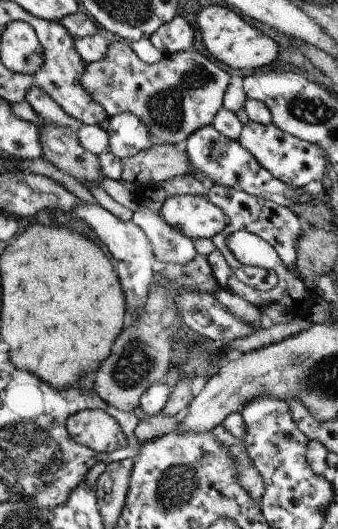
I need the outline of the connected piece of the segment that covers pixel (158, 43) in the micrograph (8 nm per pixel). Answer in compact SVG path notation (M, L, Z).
M181 16L161 25L155 35L149 37L149 41L157 51L168 56L193 49L195 35L189 21Z

